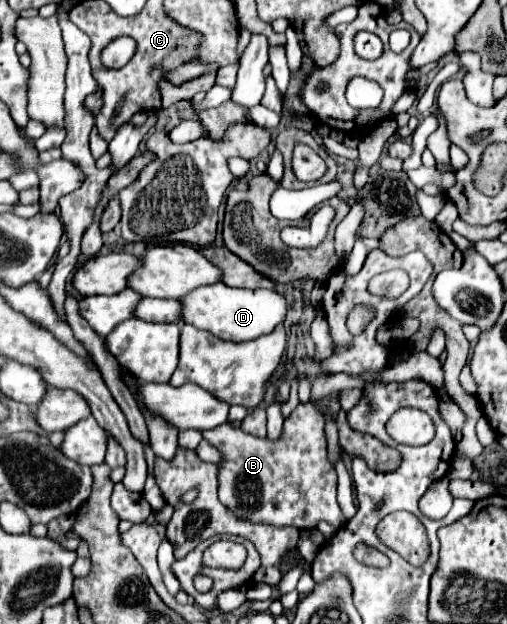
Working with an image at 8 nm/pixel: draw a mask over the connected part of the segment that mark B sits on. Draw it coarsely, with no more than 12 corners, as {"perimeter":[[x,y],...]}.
{"perimeter":[[322,373],[278,441],[230,423],[220,501],[250,521],[340,529],[318,401],[364,379]]}

